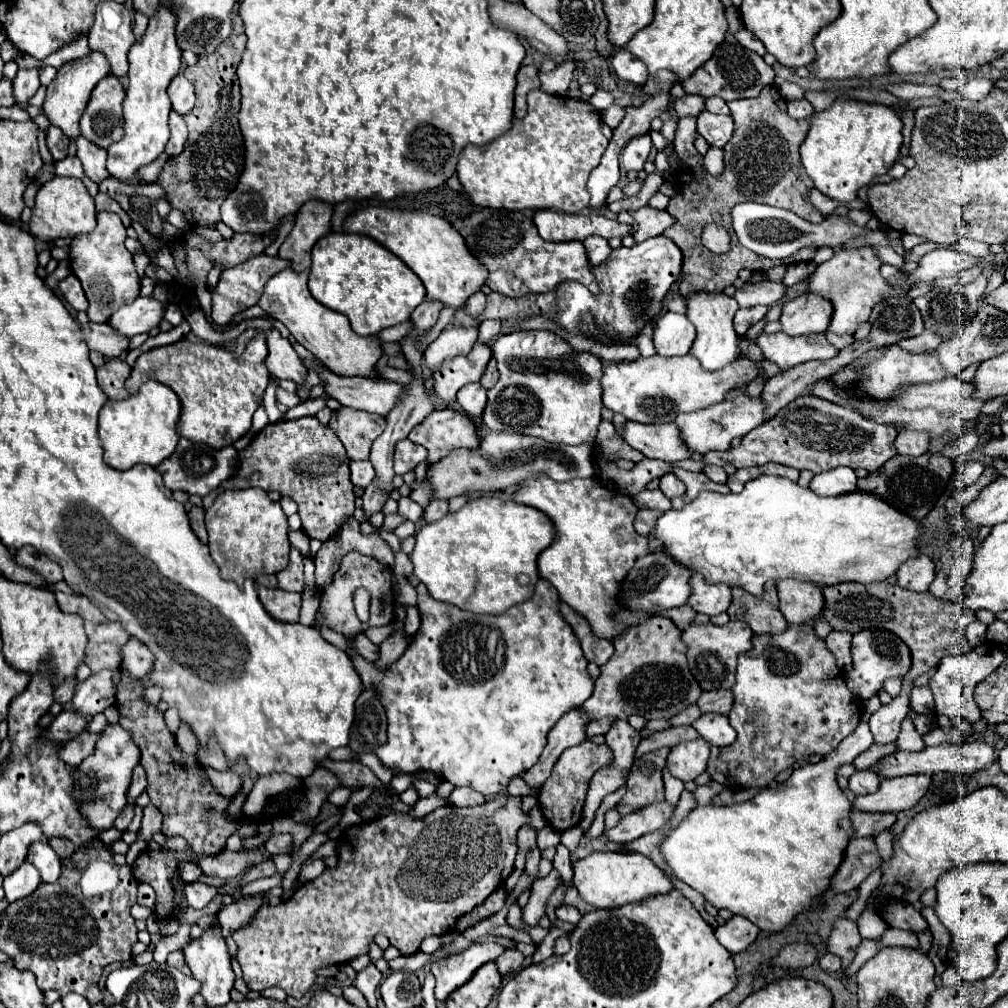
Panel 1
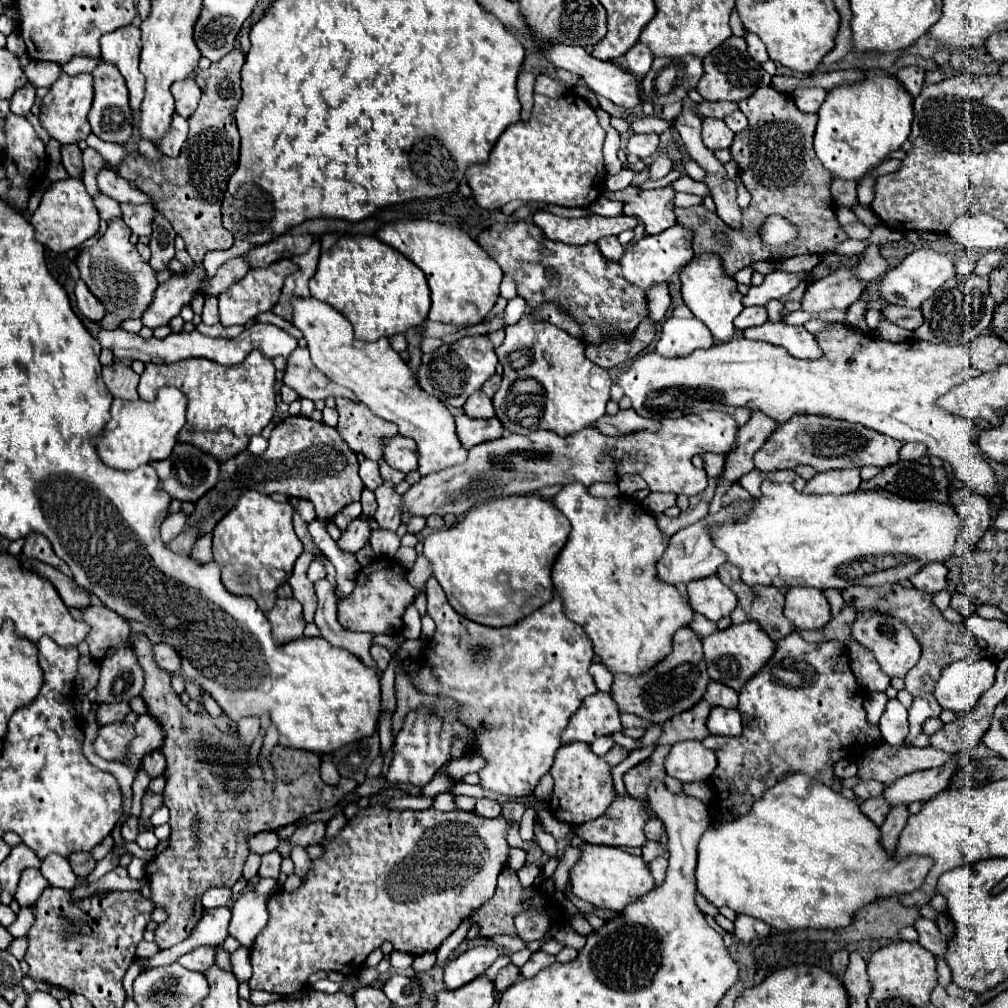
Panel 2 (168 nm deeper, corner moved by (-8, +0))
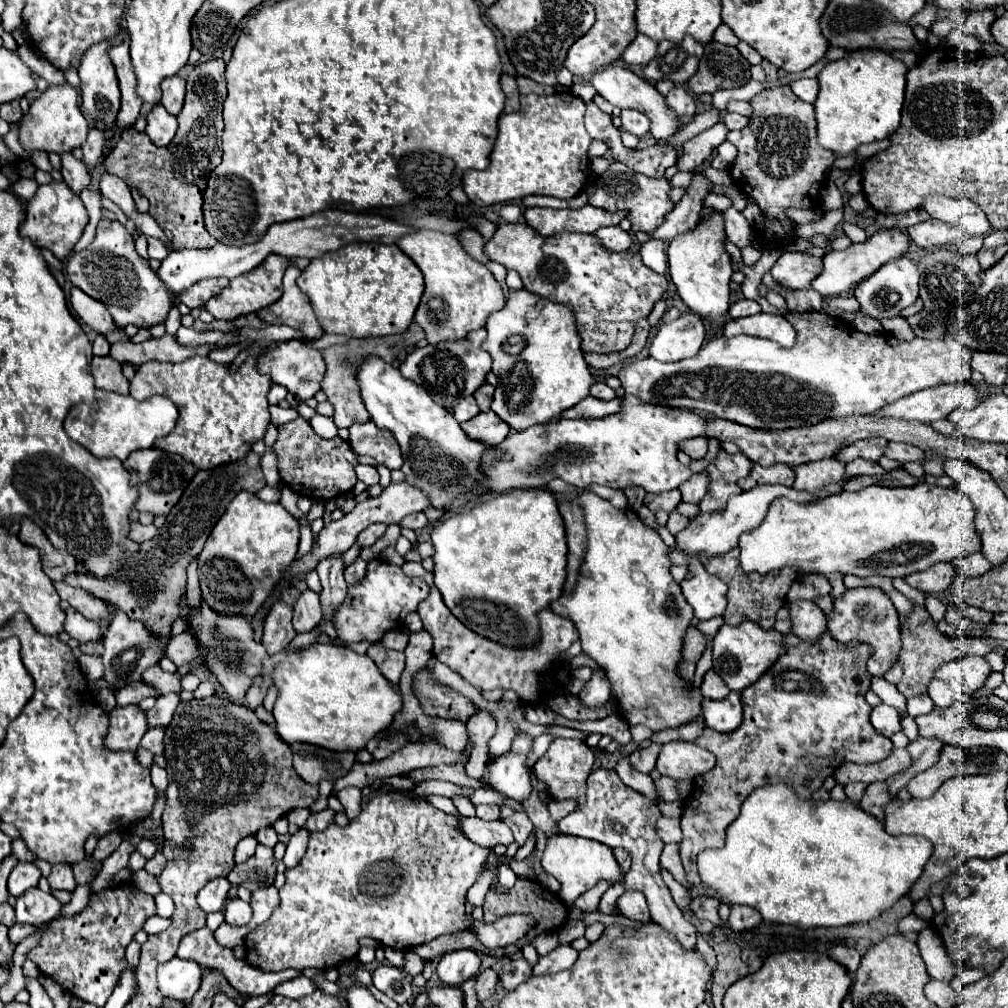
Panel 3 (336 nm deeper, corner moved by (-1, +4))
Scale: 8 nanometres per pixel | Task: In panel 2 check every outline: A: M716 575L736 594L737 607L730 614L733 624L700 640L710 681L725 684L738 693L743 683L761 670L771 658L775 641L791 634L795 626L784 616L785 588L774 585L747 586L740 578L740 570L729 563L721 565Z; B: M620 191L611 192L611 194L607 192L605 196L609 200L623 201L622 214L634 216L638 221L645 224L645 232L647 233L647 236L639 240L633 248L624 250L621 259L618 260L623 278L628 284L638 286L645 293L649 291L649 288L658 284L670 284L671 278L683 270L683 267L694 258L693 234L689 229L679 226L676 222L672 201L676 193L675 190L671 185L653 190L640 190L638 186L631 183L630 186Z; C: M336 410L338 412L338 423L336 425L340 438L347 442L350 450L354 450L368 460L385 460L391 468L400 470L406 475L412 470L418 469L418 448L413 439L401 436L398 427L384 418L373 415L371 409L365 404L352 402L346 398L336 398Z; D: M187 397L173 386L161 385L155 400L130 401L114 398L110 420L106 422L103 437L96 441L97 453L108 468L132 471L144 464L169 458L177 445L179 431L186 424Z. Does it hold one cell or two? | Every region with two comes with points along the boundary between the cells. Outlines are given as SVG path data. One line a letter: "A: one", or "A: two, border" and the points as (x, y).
A: two, border (733, 624), (754, 620), (774, 641)
B: two, border (676, 224), (658, 233), (647, 235)
C: two, border (398, 434), (393, 435), (382, 447), (383, 458)
D: one

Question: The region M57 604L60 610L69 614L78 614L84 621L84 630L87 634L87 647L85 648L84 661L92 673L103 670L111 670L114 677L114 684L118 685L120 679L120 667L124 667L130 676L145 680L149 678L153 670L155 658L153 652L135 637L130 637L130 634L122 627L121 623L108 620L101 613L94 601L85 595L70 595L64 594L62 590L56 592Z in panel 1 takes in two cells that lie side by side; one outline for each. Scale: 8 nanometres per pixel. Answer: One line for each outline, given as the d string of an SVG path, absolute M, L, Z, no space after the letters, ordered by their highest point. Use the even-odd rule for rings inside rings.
M62 590L56 592L57 604L60 610L69 614L78 614L84 621L84 630L87 634L87 647L85 648L84 661L92 673L103 670L111 670L114 677L114 684L118 685L120 679L120 667L122 667L121 649L127 641L129 641L130 634L122 627L121 623L108 620L101 613L94 601L85 595L70 595L64 594Z
M129 637L129 641L121 649L122 667L130 676L145 680L149 678L153 670L155 658L153 652L135 637Z

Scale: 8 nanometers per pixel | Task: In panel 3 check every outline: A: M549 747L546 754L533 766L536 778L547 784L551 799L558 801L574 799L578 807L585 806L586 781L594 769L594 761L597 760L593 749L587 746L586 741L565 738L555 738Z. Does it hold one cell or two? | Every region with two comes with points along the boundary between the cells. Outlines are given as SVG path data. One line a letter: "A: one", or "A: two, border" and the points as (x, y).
A: one

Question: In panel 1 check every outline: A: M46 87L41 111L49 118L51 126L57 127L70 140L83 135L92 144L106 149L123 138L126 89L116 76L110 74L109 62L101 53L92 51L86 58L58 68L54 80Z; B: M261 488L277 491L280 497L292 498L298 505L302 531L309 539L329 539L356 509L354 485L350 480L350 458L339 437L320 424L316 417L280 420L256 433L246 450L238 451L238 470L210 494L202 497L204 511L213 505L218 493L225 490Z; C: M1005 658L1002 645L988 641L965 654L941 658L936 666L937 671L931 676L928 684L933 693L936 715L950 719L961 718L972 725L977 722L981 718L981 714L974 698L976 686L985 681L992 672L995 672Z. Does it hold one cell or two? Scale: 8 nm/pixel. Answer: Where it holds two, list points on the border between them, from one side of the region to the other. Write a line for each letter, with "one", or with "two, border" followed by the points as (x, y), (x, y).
A: two, border (109, 74), (105, 75), (90, 92), (89, 99), (78, 121), (78, 128), (81, 134)
B: one
C: one

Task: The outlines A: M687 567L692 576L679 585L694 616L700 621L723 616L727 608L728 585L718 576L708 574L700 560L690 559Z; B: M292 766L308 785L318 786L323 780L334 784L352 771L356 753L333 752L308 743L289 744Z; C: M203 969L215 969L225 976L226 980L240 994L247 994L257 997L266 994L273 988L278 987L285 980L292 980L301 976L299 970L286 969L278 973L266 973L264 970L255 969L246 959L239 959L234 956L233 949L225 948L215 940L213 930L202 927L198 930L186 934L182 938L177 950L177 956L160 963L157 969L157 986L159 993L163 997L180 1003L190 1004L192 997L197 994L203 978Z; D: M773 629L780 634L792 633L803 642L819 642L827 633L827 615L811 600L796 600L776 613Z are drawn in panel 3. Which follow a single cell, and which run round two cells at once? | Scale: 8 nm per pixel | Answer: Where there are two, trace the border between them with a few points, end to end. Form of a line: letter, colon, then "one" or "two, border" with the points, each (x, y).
A: one
B: one
C: two, border (177, 954), (179, 957), (193, 959), (202, 969)
D: two, border (788, 604), (789, 629), (791, 632)

